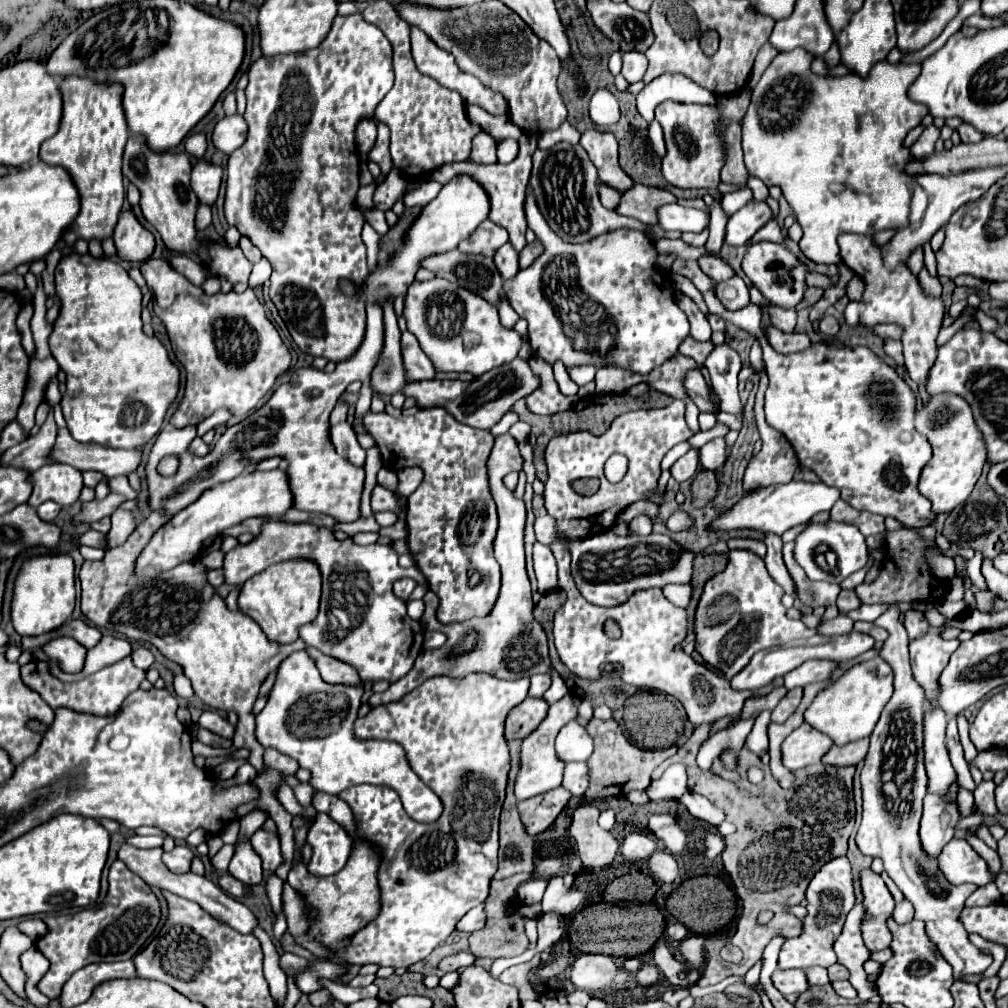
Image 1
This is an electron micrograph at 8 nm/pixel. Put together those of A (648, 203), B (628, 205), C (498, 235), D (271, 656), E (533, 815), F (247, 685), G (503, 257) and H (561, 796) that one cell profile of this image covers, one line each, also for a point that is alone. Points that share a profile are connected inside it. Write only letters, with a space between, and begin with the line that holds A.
A B
C
D F
E H
G

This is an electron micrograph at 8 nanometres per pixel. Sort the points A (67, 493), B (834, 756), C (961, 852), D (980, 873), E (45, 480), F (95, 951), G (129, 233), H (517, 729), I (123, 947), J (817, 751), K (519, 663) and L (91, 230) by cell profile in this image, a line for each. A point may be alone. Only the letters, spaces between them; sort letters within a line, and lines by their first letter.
A E
B
C D
F I
G
H
J
K
L

